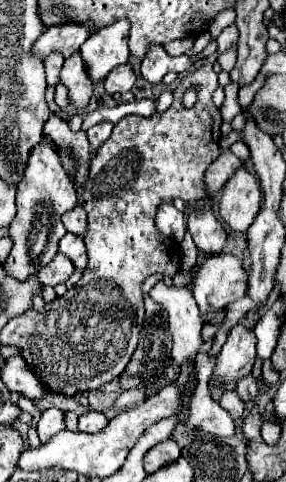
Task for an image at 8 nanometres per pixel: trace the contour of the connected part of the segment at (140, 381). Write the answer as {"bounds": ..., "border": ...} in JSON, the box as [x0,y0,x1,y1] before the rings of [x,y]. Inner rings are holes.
{"bounds":[120,295,180,399],"border":[[[150,295],[144,297],[144,303],[146,303],[146,321],[140,331],[138,347],[136,347],[128,367],[120,375],[120,387],[122,389],[136,389],[136,387],[144,389],[146,391],[144,397],[148,399],[150,395],[156,395],[162,387],[174,383],[180,375],[180,367],[172,359],[172,337],[170,337],[166,313],[150,299]]]}

